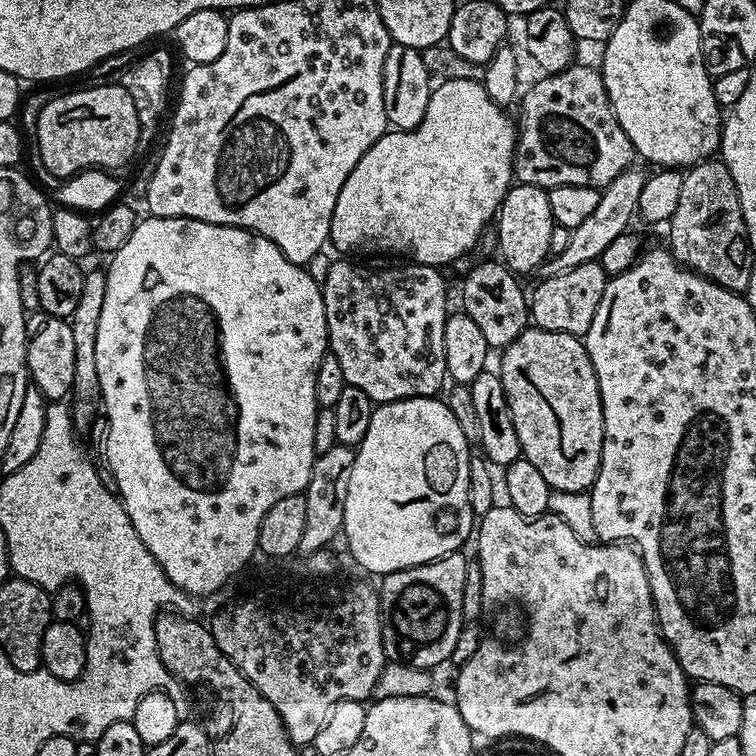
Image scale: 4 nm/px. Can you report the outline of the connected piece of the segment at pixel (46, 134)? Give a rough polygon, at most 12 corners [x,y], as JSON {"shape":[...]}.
{"shape":[[123,83],[56,96],[36,144],[60,178],[116,170],[141,147]]}

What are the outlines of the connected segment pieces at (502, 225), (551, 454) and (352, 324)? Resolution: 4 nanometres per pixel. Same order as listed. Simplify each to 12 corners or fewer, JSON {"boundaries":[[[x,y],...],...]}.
{"boundaries":[[[513,183],[494,224],[517,274],[549,259],[547,191]],[[529,326],[499,356],[521,457],[588,492],[604,411],[583,339]],[[333,259],[328,347],[376,406],[446,384],[431,264]]]}

